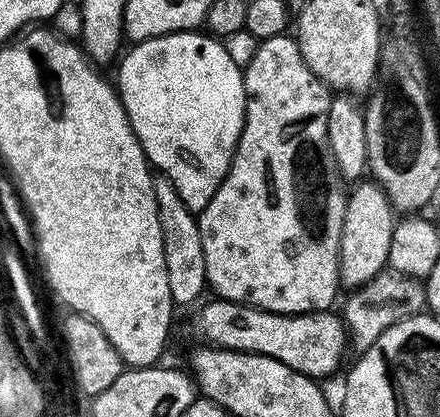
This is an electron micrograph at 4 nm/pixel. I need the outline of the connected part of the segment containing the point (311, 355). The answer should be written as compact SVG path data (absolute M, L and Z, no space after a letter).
M211 299L208 305L202 305L194 310L195 325L208 346L269 355L295 373L304 373L312 379L329 376L338 367L343 352L349 349L349 330L335 311L270 313L222 299Z

